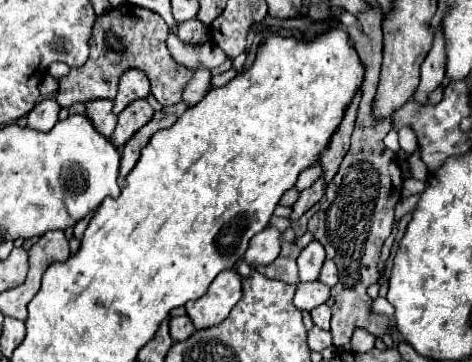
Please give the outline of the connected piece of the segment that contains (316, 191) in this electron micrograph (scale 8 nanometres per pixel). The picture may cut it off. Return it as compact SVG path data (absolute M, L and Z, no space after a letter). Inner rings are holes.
M319 177L311 187L307 187L305 191L301 191L299 201L293 205L293 215L291 215L291 219L301 217L301 215L303 215L307 209L311 209L323 195L325 195L325 179Z

